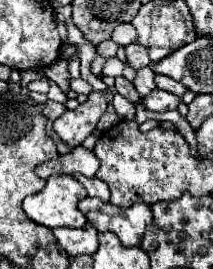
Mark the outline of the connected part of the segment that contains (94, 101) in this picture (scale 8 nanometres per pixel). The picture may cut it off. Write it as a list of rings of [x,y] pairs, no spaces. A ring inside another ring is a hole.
[[[92,92],[84,104],[78,104],[76,110],[64,112],[58,120],[54,120],[54,132],[70,146],[80,146],[86,136],[90,136],[104,114],[108,102],[102,92]]]

